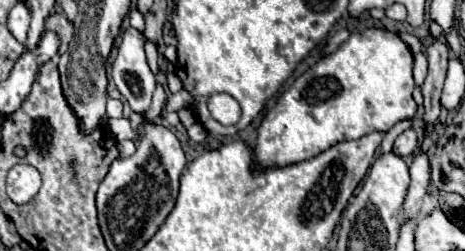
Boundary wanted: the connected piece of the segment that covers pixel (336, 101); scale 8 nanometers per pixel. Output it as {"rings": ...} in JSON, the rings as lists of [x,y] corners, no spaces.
{"rings":[[[365,29],[361,33],[351,33],[351,37],[337,47],[337,51],[321,57],[313,67],[297,77],[291,89],[277,99],[275,109],[267,111],[259,127],[257,145],[253,147],[257,167],[285,167],[289,163],[311,159],[313,155],[329,149],[333,143],[359,139],[373,131],[387,133],[399,121],[415,117],[417,103],[413,101],[413,91],[413,53],[397,33],[389,33],[387,29]]]}

